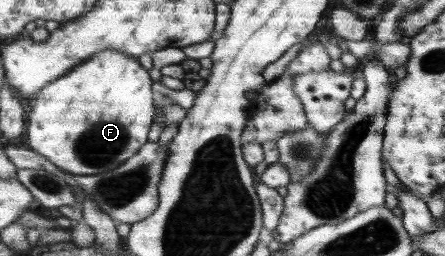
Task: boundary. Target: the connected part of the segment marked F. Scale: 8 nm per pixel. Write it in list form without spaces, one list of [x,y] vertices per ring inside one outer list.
[[[108,48],[48,82],[32,99],[29,108],[30,149],[46,157],[56,167],[70,170],[75,175],[106,173],[132,158],[138,147],[148,141],[148,131],[154,121],[152,79],[138,63],[138,57]]]

